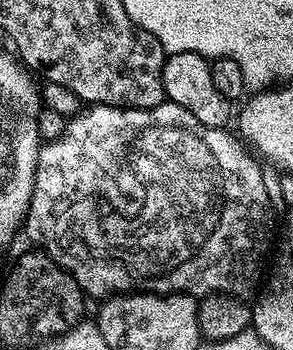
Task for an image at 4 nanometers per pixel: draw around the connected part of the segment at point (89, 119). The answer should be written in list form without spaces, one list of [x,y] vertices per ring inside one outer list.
[[[171,102],[153,108],[111,108],[105,104],[85,107],[65,123],[64,132],[56,140],[39,145],[32,201],[29,202],[28,214],[24,217],[23,235],[28,235],[39,251],[46,253],[55,264],[67,270],[88,298],[113,298],[133,292],[182,292],[185,296],[197,298],[219,294],[234,296],[245,302],[251,301],[257,295],[256,287],[260,284],[264,259],[267,258],[268,247],[272,244],[272,231],[276,228],[276,216],[272,213],[274,197],[268,192],[268,180],[260,169],[261,161],[246,151],[245,145],[230,133],[231,131],[222,128],[202,126],[202,122],[198,122],[198,118],[190,114],[190,110],[182,110],[182,106]]]

